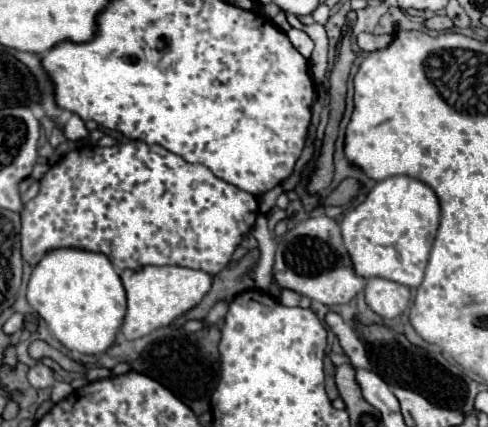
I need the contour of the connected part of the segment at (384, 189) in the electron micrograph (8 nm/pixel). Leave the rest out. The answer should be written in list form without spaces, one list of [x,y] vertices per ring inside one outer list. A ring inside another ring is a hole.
[[[395,175],[379,181],[367,199],[341,221],[345,249],[359,277],[383,277],[407,287],[419,287],[429,251],[439,227],[439,201],[419,179]]]

